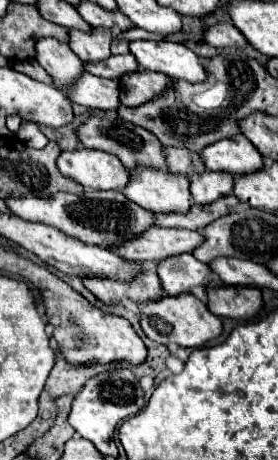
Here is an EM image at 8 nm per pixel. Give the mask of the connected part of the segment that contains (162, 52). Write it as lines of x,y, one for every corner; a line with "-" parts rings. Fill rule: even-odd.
130,41
128,47
142,69
158,71
172,79
186,79
190,83
206,79
202,59
182,43

